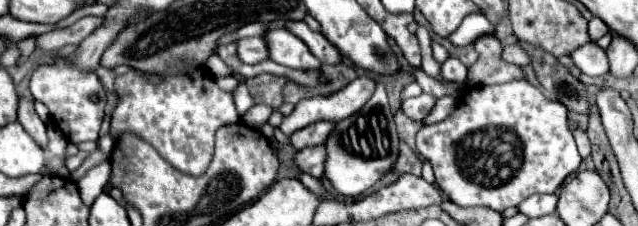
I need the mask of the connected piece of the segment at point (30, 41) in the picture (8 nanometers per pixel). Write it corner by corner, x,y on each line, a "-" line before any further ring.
27,36
27,38
23,38
23,40
17,42
17,46
19,46
19,50
21,50
21,60
19,60
19,64
25,62
25,60
31,56
31,52
35,50
35,40
37,40
37,36

